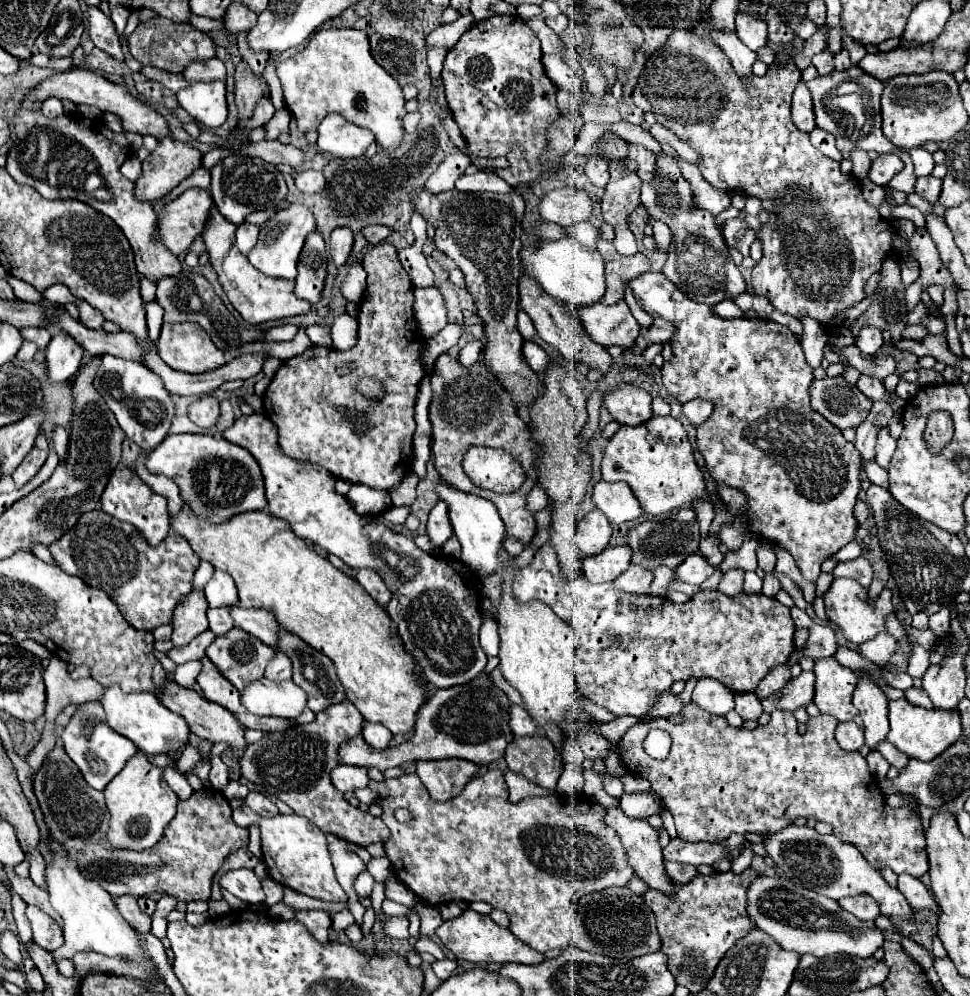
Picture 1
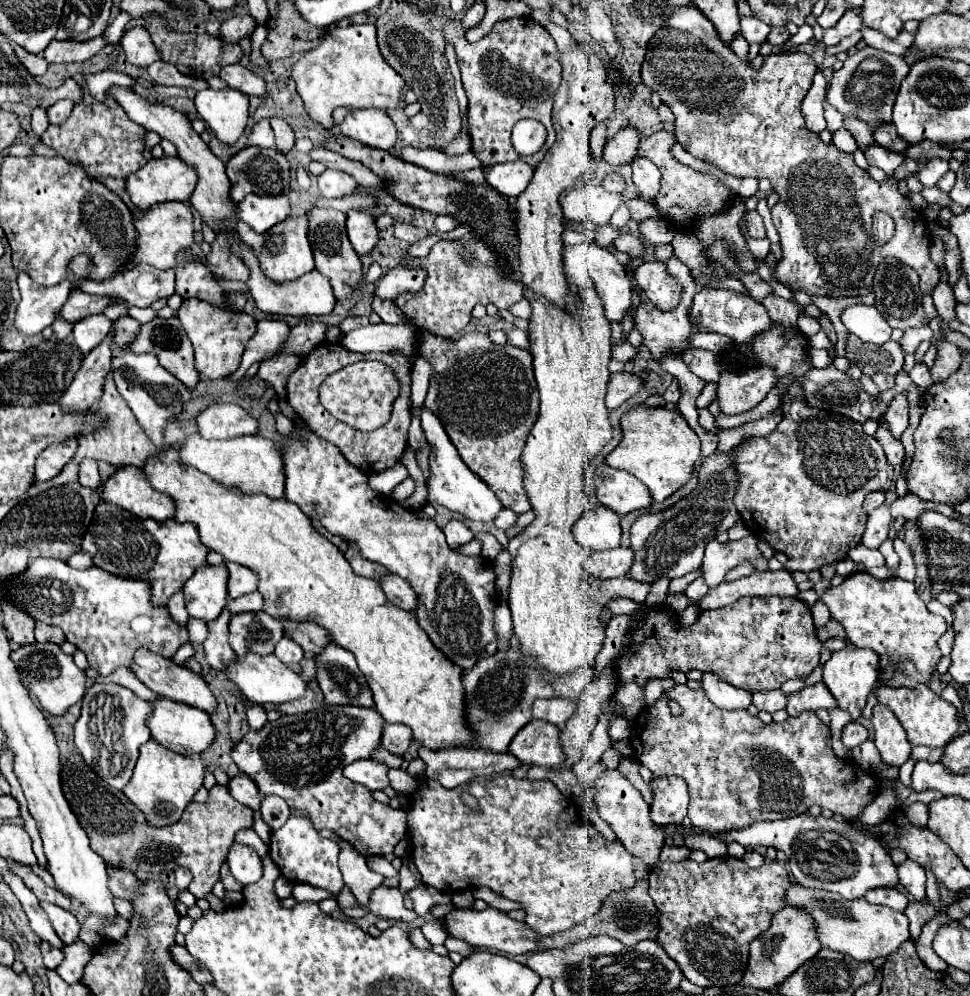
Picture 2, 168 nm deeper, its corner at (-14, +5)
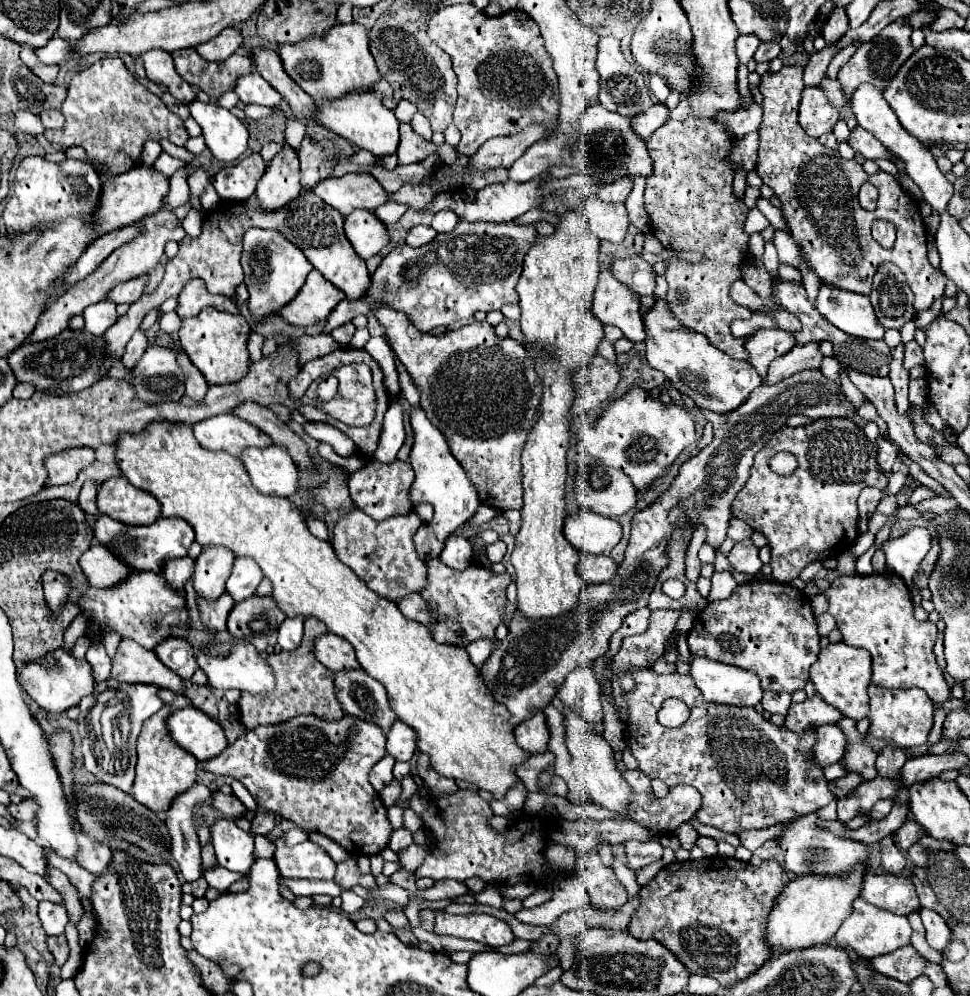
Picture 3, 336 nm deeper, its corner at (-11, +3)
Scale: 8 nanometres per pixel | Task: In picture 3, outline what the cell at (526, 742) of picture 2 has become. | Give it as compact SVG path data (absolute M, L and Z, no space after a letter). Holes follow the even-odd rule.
M533 711L533 715L525 723L517 725L515 739L517 739L517 745L529 751L531 755L545 751L547 741L549 741L549 729L545 725L543 711Z

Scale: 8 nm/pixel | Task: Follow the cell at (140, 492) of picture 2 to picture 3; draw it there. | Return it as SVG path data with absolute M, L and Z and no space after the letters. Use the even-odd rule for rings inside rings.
M123 475L113 477L99 487L97 509L101 515L117 519L125 525L151 525L161 515L157 499L129 485Z

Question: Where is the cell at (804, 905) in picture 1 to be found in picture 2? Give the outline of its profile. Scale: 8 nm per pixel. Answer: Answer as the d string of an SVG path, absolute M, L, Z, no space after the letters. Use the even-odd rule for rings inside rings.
M792 883L786 889L782 903L784 907L806 909L812 915L822 947L838 953L848 953L850 957L860 961L874 961L878 957L888 957L900 947L900 943L910 939L908 919L904 913L884 909L882 905L868 905L864 897L856 901L846 901L836 893L824 893L824 889L812 889L800 883Z

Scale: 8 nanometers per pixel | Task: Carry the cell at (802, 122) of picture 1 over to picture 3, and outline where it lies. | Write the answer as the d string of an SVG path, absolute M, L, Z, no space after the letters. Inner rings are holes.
M819 87L803 89L803 99L799 105L799 123L805 129L805 133L809 133L815 139L825 133L831 133L837 119L837 109L827 101Z

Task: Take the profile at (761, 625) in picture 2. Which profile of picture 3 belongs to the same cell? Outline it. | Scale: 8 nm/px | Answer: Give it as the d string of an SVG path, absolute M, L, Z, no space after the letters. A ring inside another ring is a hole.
M751 579L749 583L739 585L727 599L709 603L701 615L697 615L695 625L687 635L687 643L691 655L749 669L761 677L763 691L777 693L795 693L797 689L803 689L809 681L809 669L819 655L819 633L811 599L803 591L787 583L777 583L775 579Z

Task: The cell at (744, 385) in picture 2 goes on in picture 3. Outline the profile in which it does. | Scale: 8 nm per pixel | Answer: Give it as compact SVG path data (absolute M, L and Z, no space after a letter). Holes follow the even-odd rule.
M811 341L805 345L795 345L795 349L777 357L771 363L767 383L777 383L777 379L785 379L785 377L795 375L805 369L821 369L821 361L823 361L823 353L821 353L817 341Z

